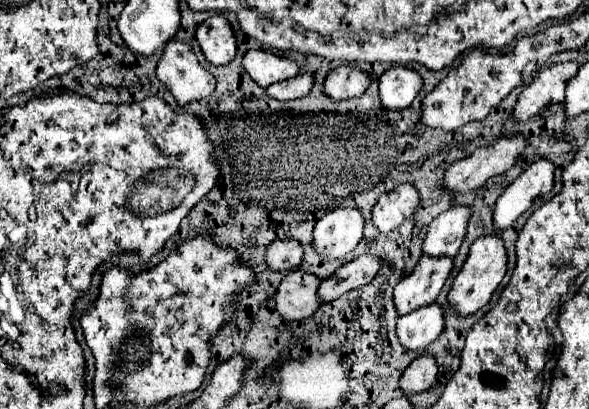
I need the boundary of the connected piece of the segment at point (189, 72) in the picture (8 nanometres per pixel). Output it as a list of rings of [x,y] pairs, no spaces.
[[[170,40],[156,72],[180,106],[192,100],[202,100],[216,88],[216,78],[204,66],[200,66],[196,54],[186,42]]]

